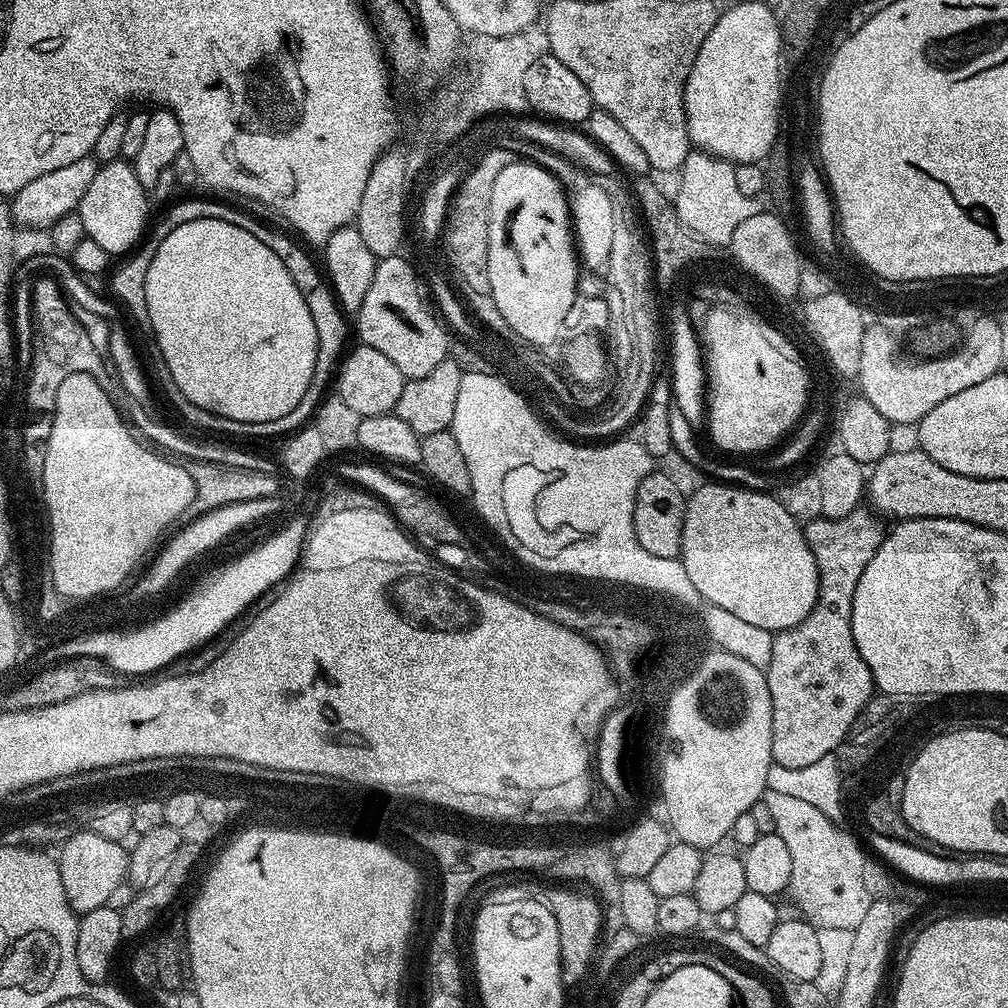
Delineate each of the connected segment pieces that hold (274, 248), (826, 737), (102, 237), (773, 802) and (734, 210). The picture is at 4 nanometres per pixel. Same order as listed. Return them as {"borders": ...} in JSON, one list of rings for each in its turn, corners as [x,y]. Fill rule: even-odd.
{"borders":[[[[200,220],[200,224],[184,224],[180,232],[172,232],[164,240],[164,248],[160,248],[160,256],[148,272],[150,318],[156,324],[160,348],[164,348],[160,360],[172,368],[180,389],[188,392],[198,406],[216,408],[224,416],[246,418],[248,422],[259,422],[261,418],[274,422],[304,403],[318,350],[318,334],[314,334],[314,318],[310,318],[304,292],[322,281],[322,272],[288,236],[268,226],[269,248],[265,243],[256,244],[240,228]]],[[[855,510],[837,520],[814,519],[803,525],[804,537],[818,566],[820,589],[814,610],[810,610],[807,618],[798,626],[775,633],[772,637],[772,758],[778,766],[809,766],[818,758],[835,753],[847,741],[853,724],[874,695],[870,666],[862,662],[862,654],[858,654],[858,646],[854,646],[852,607],[858,578],[862,578],[862,570],[866,570],[870,558],[874,558],[878,546],[884,541],[886,528],[880,525],[882,520],[879,515],[862,511]]],[[[119,158],[101,163],[78,207],[85,237],[98,242],[98,246],[102,246],[102,250],[106,250],[109,257],[123,257],[131,253],[145,235],[144,227],[148,224],[148,196],[149,193],[142,186],[142,182],[138,182],[129,161]]],[[[765,791],[762,803],[766,810],[774,817],[776,835],[786,842],[790,849],[790,882],[788,892],[796,899],[800,907],[799,915],[810,924],[815,924],[817,929],[834,927],[841,930],[852,930],[862,922],[866,910],[870,910],[873,898],[868,896],[866,881],[863,877],[863,864],[866,853],[860,849],[860,844],[848,832],[843,832],[841,825],[831,821],[819,808],[804,802],[799,798],[790,798],[789,795]]],[[[689,151],[684,167],[678,173],[680,185],[674,193],[677,216],[693,235],[711,246],[731,245],[734,230],[745,227],[756,212],[757,201],[738,190],[734,167],[708,152]]]]}

